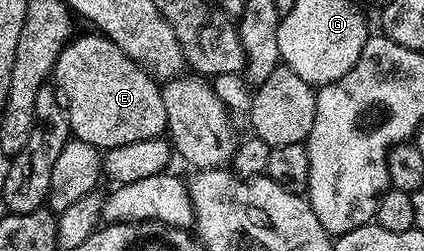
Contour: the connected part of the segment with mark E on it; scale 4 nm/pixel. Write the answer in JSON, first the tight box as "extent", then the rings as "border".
{"extent":[52,33,166,149],"border":[[[101,33],[90,34],[94,35],[79,34],[67,43],[56,61],[52,76],[57,90],[64,96],[66,116],[70,118],[73,138],[88,141],[88,145],[99,149],[132,145],[132,141],[159,138],[166,129],[161,86],[153,75],[148,74],[143,67],[135,65],[111,39],[107,39]]]}

